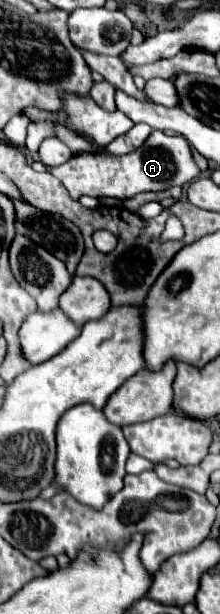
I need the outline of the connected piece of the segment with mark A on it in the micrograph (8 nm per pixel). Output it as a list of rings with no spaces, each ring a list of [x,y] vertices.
[[[153,130],[149,134],[149,138],[143,142],[143,146],[139,146],[137,150],[133,150],[133,154],[125,154],[125,156],[101,156],[101,154],[73,154],[65,164],[59,164],[55,168],[49,170],[55,178],[61,180],[61,184],[67,188],[67,192],[71,194],[73,200],[79,200],[83,194],[87,196],[111,196],[111,198],[119,198],[119,200],[127,200],[139,192],[157,192],[157,190],[167,190],[171,186],[185,186],[189,184],[193,178],[199,176],[199,168],[193,162],[189,144],[185,142],[185,138],[181,136],[167,136],[159,130]]]

